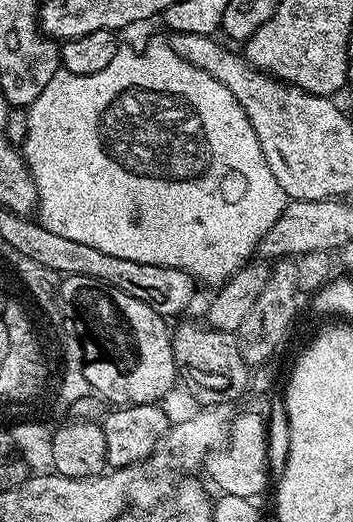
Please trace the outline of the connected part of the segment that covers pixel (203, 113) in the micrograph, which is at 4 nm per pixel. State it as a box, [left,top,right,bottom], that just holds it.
[21,41,289,289]

